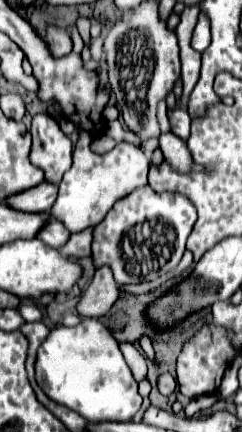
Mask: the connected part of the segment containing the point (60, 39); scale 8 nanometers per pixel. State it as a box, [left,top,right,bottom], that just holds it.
[46,26,72,58]

